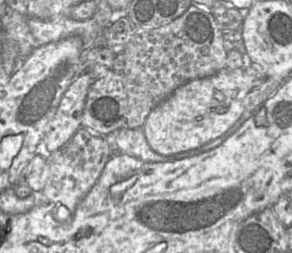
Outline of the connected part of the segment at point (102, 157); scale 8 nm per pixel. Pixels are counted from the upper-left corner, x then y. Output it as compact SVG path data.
M81 127L69 142L46 159L48 165L46 183L41 191L30 194L35 200L35 205L62 205L55 212L55 218L60 222L68 222L78 204L99 179L110 157L106 137Z

